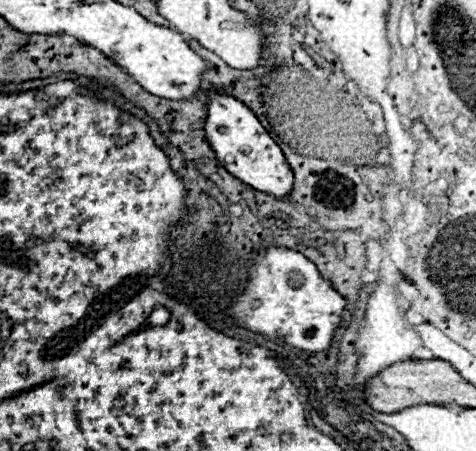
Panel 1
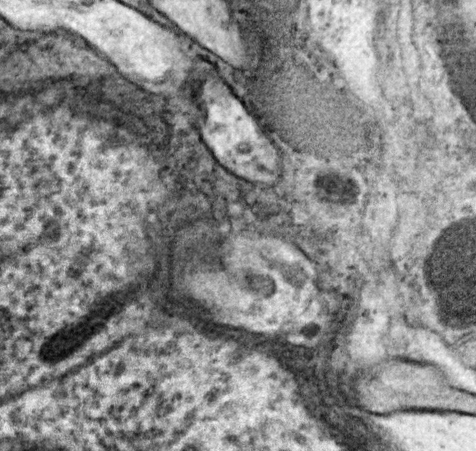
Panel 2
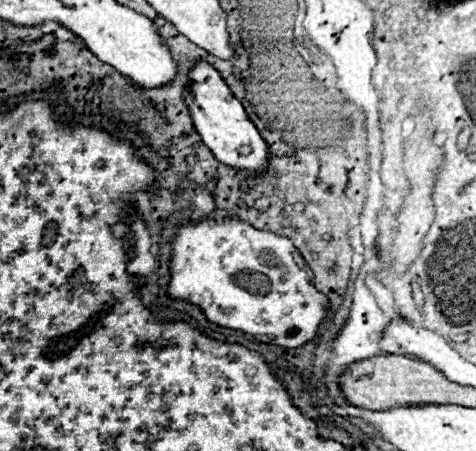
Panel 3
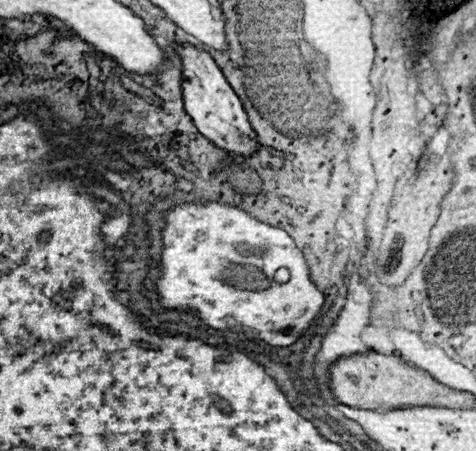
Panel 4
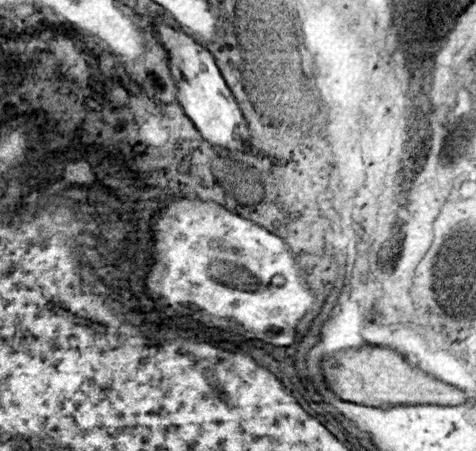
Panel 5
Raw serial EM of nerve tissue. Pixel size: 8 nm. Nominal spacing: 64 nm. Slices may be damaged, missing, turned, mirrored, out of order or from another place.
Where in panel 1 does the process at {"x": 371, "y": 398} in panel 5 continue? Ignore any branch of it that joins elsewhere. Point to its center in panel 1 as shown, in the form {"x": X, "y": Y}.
{"x": 412, "y": 383}

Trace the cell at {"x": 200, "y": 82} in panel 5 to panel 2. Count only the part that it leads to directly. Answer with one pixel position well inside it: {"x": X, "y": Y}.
{"x": 235, "y": 136}

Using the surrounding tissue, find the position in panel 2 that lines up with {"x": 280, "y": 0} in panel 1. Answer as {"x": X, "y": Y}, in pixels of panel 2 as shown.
{"x": 281, "y": 2}

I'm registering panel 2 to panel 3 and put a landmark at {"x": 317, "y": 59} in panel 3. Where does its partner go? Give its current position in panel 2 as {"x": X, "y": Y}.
{"x": 317, "y": 61}

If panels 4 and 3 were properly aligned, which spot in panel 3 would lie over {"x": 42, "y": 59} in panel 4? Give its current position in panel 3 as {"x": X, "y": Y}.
{"x": 44, "y": 58}

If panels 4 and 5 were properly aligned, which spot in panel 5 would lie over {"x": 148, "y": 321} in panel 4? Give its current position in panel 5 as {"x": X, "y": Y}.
{"x": 149, "y": 318}

